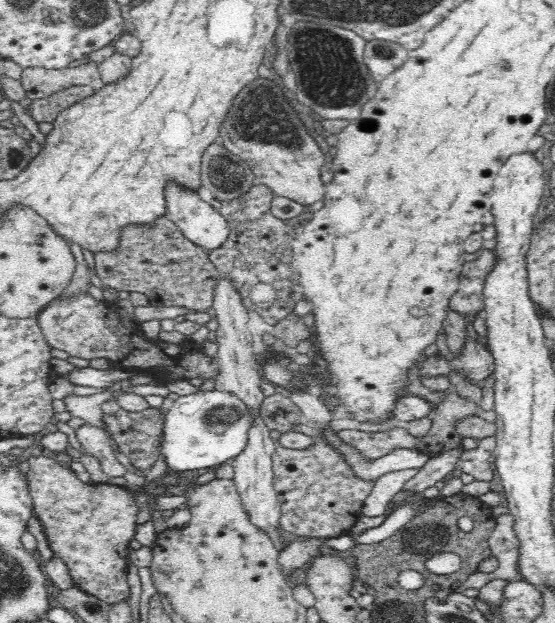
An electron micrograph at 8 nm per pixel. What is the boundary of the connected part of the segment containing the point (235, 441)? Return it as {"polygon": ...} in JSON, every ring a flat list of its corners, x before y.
{"polygon":[[195,390,187,396,178,397,164,419,163,438,159,444,159,456,162,455,167,470,183,472,185,470,199,470,210,466,230,462,239,454,247,444,247,430,249,430,249,411,247,405,239,397,221,391,200,392]]}

